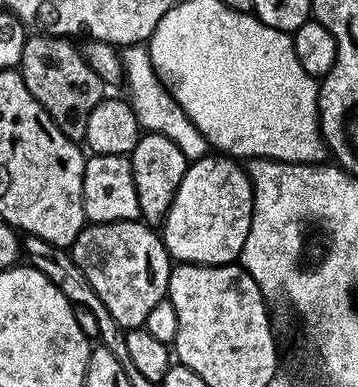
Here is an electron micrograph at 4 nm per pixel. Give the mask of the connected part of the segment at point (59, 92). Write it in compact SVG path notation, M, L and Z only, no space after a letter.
M49 35L27 36L22 52L20 72L32 99L48 111L52 123L68 135L68 139L85 142L88 119L92 111L104 100L104 86L100 75L88 67L81 48L73 40Z

